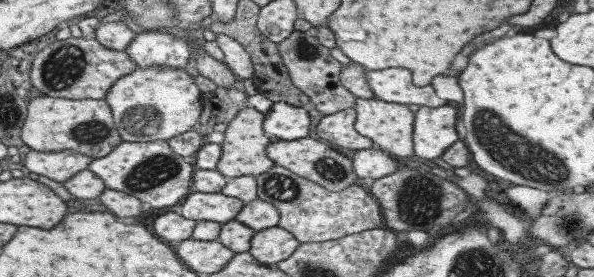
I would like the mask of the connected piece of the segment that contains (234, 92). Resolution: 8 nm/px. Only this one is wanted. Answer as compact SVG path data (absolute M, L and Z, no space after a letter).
M233 85L218 87L213 91L209 101L210 111L207 122L200 125L197 133L202 137L203 144L221 145L223 131L228 121L246 106L247 95L237 90Z

